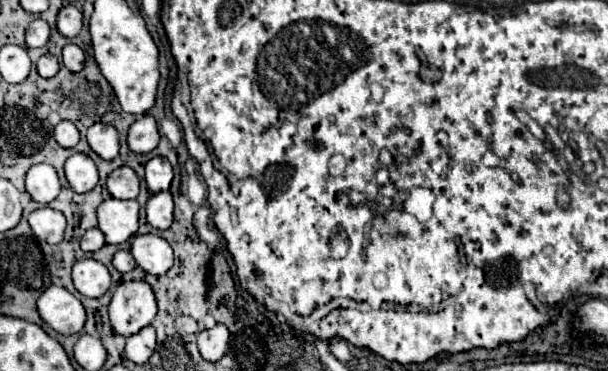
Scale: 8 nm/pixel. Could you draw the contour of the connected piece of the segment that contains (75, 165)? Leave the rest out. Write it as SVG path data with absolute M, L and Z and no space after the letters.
M75 153L65 161L65 177L75 193L89 193L99 181L95 163L83 153Z

